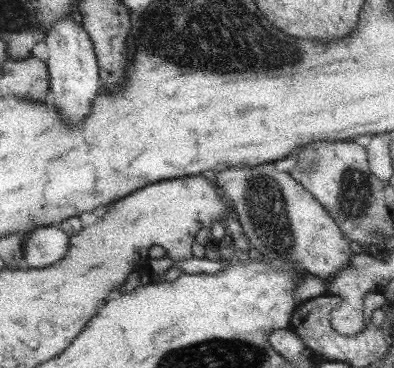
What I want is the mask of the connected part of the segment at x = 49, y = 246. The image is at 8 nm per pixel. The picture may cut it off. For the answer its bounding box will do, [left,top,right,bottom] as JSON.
[24,226,69,268]

